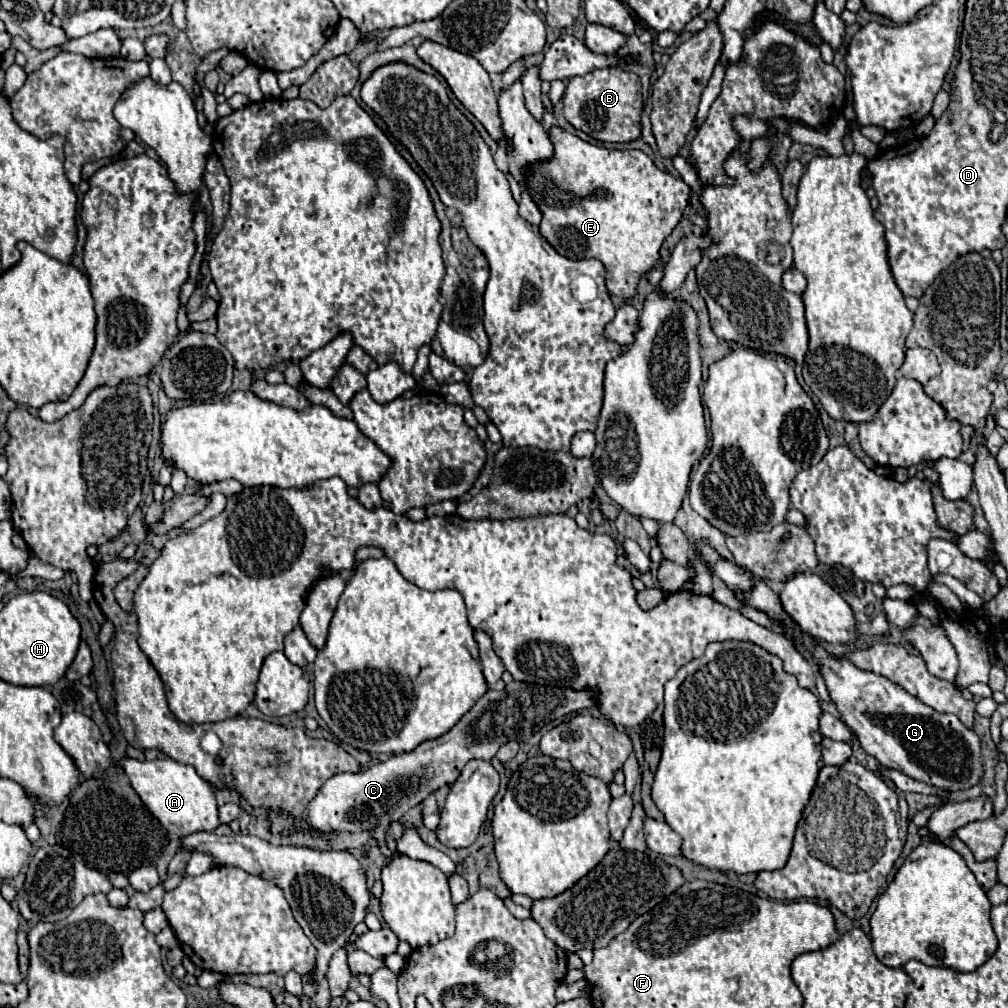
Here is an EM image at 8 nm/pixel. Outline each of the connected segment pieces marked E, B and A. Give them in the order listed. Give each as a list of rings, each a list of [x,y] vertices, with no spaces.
[[[552,128],[550,130],[550,140],[554,144],[554,158],[548,162],[548,164],[536,164],[536,168],[532,168],[532,176],[528,176],[528,188],[532,192],[532,198],[536,200],[538,208],[542,210],[542,224],[540,224],[540,234],[554,246],[554,250],[570,260],[584,260],[584,258],[596,258],[604,264],[606,268],[606,286],[610,290],[610,294],[616,294],[624,300],[632,298],[634,296],[634,286],[638,284],[640,276],[644,276],[662,256],[660,256],[660,250],[662,250],[662,244],[664,240],[672,234],[672,230],[678,226],[678,222],[682,220],[682,212],[684,208],[688,206],[688,198],[690,198],[690,186],[682,182],[682,178],[674,178],[670,174],[666,174],[664,170],[660,170],[652,160],[648,160],[648,156],[642,152],[642,150],[608,150],[608,148],[602,148],[602,146],[594,146],[590,142],[584,142],[580,140],[578,136],[574,134],[568,134],[566,130],[562,128]]]
[[[598,68],[584,76],[574,76],[564,92],[564,116],[576,128],[602,142],[630,142],[640,138],[640,114],[642,114],[642,82],[640,76],[622,68]]]
[[[124,758],[120,766],[126,770],[132,788],[144,800],[144,806],[164,824],[166,830],[178,834],[180,838],[192,832],[212,832],[218,826],[218,806],[212,788],[204,782],[192,766],[180,764],[172,758],[156,758],[156,760],[134,760]]]

